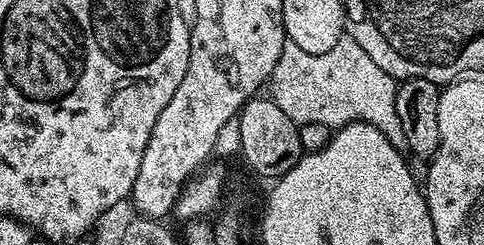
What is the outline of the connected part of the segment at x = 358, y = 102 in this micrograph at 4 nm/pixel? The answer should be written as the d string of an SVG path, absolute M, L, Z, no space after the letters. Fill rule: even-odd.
M344 36L337 47L321 55L301 51L301 47L284 44L281 59L273 67L269 82L269 96L272 101L301 126L307 123L323 123L330 127L348 125L354 121L364 121L389 139L393 147L406 150L405 131L401 131L401 119L397 115L396 78L389 76L373 58L367 54L352 37ZM271 89L271 90L270 90Z

